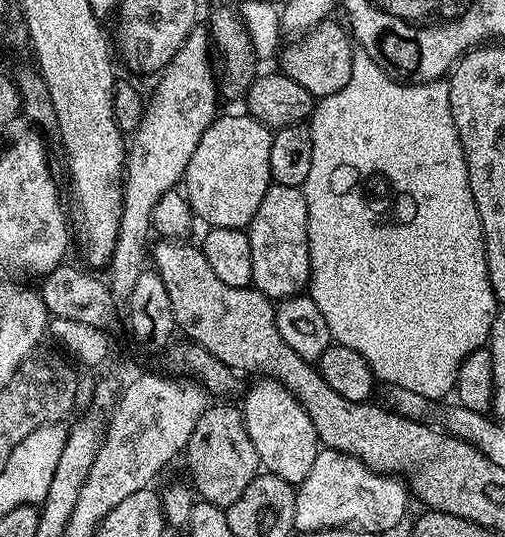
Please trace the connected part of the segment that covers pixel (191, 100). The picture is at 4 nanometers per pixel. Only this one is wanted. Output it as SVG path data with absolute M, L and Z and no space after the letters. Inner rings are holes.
M193 29L161 75L164 76L152 100L151 97L147 100L140 127L134 132L136 144L133 147L131 144L126 155L126 178L122 183L124 212L114 253L106 267L113 300L127 301L134 293L134 285L150 259L148 235L153 234L154 205L158 205L162 193L173 190L183 180L184 170L190 165L190 157L194 157L194 149L198 149L202 133L206 133L208 126L218 118L218 75L214 70L214 47L207 30Z

